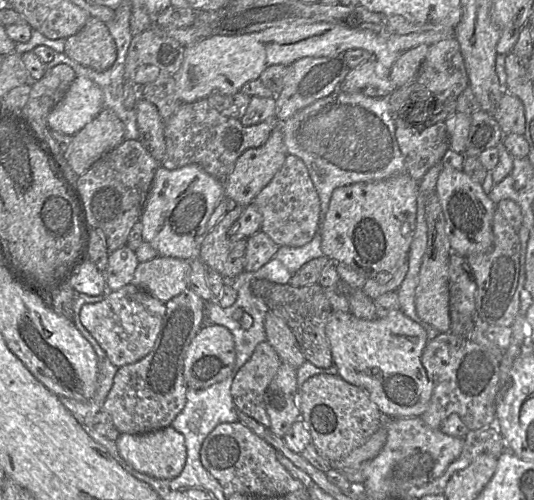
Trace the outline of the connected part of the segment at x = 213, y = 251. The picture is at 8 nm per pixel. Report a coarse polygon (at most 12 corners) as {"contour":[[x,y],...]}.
{"contour":[[237,205],[206,233],[199,258],[231,281],[245,271],[246,239],[231,239]]}

